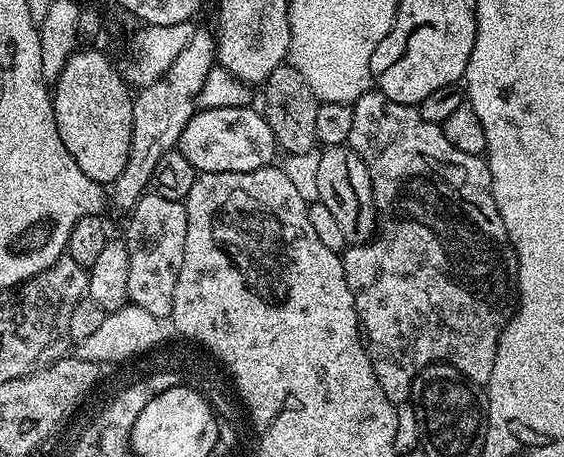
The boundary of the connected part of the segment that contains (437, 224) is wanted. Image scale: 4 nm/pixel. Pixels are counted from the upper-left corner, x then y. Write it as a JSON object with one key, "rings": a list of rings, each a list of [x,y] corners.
{"rings":[[[377,89],[366,92],[354,104],[352,113],[352,133],[349,147],[368,165],[368,173],[372,177],[372,193],[374,204],[378,210],[378,229],[376,241],[365,245],[350,245],[341,252],[342,264],[348,285],[352,289],[354,308],[358,314],[361,330],[364,332],[366,352],[370,354],[370,364],[380,381],[380,389],[384,389],[384,397],[396,405],[405,404],[410,399],[410,384],[429,363],[450,363],[457,371],[475,385],[489,384],[492,365],[496,361],[498,339],[502,336],[502,328],[508,322],[512,311],[512,292],[516,287],[518,260],[514,258],[514,248],[508,245],[504,221],[496,209],[496,201],[492,197],[492,177],[490,166],[482,155],[460,153],[448,137],[444,137],[441,126],[432,121],[424,121],[420,117],[417,106],[409,103],[397,103]]]}

